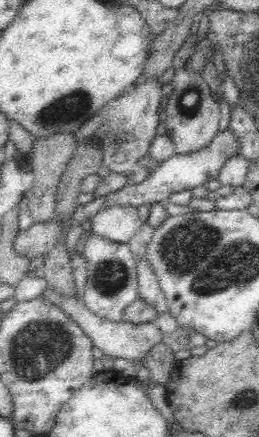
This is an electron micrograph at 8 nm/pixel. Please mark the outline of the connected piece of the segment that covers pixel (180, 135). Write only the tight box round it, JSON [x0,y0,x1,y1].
[161,67,219,155]

